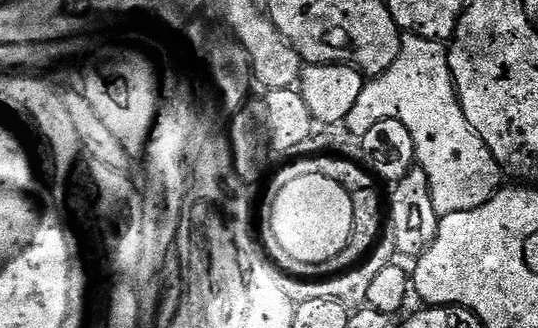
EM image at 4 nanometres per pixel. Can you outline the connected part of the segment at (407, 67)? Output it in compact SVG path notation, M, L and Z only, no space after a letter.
M405 34L400 41L400 53L394 65L386 69L386 73L369 78L362 89L362 97L354 109L350 109L346 120L346 127L362 137L370 129L374 129L377 119L385 118L384 107L416 107L416 112L410 118L412 136L416 142L418 165L427 173L431 183L432 200L436 212L443 216L450 213L462 213L470 209L478 209L478 205L486 205L496 196L502 186L502 172L496 164L492 151L482 141L482 137L466 121L466 113L460 104L460 97L456 94L456 82L452 80L452 70L448 64L449 48L439 39L427 39L421 35Z

